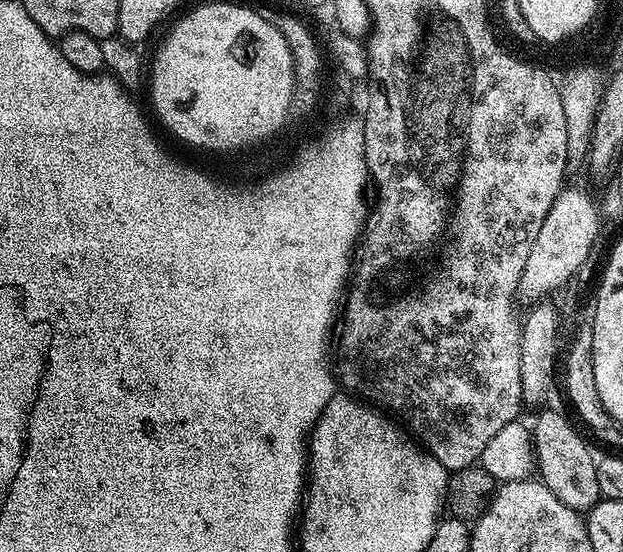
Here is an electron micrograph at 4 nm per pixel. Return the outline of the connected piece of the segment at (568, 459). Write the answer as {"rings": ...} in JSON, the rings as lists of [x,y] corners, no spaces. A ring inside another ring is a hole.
{"rings":[[[545,409],[531,422],[535,469],[539,480],[567,507],[585,515],[602,500],[599,478],[595,475],[597,457],[577,434],[577,429],[557,409]]]}

